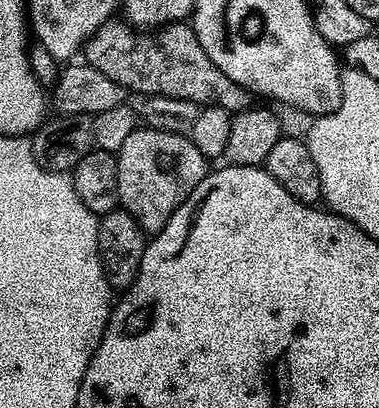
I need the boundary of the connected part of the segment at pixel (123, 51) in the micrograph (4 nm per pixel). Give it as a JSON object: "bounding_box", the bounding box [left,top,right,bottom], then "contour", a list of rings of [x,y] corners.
{"bounding_box":[84,20,252,112],"contour":[[[111,20],[96,28],[93,36],[86,41],[84,47],[85,65],[96,68],[108,76],[108,80],[116,80],[127,92],[134,90],[141,96],[159,94],[160,96],[172,96],[180,100],[192,100],[199,108],[203,106],[219,106],[231,112],[249,110],[252,106],[252,95],[244,89],[236,80],[224,76],[216,64],[204,52],[200,40],[196,36],[193,25],[189,21],[171,22],[157,31],[156,36],[150,32],[136,32],[135,27],[125,20]]]}

